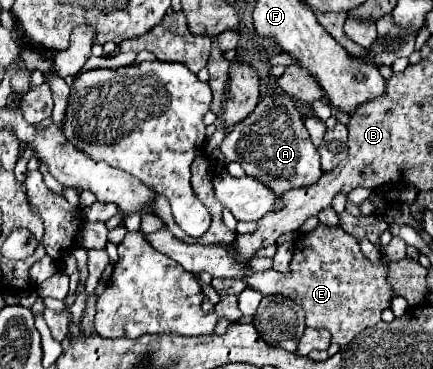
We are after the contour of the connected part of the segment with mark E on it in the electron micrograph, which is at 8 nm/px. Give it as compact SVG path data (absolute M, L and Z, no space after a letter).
M319 222L315 230L295 238L289 280L277 276L273 270L265 270L247 276L247 282L249 288L259 290L263 296L279 294L291 298L305 310L305 324L309 328L325 328L331 332L335 344L345 346L355 334L375 326L381 320L381 312L391 306L395 290L387 282L387 276L389 268L385 264L369 262L361 252L357 238L341 228L329 228Z

